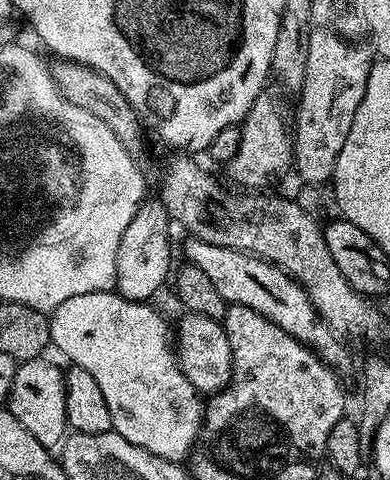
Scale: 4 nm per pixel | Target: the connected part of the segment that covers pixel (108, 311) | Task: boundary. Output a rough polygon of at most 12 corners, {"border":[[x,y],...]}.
{"border":[[76,294],[50,343],[132,446],[185,461],[204,400],[153,303]]}

